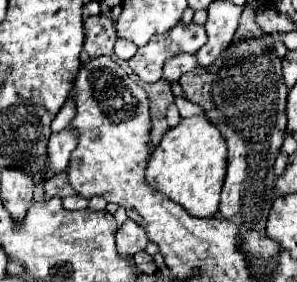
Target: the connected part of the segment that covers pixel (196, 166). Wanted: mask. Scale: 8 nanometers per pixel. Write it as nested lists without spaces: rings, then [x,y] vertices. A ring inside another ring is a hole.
[[[204,115],[182,119],[180,125],[170,129],[152,151],[146,179],[152,189],[182,205],[192,217],[208,219],[218,213],[220,191],[226,177],[226,157],[226,141],[214,123],[210,123]]]

